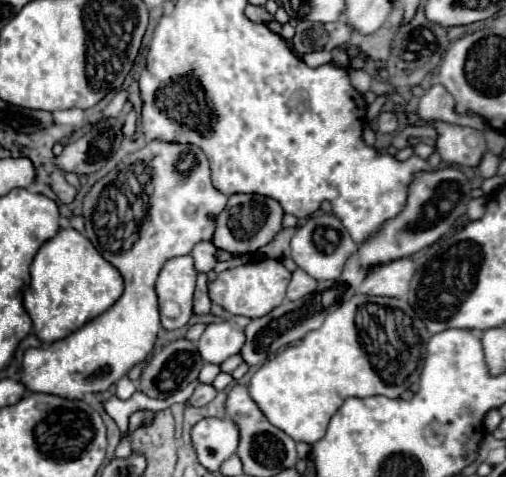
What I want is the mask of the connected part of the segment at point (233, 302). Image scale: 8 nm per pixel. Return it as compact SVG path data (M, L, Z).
M262 259L250 265L240 265L240 267L218 273L216 281L208 283L208 289L210 289L212 303L224 307L232 315L258 319L268 315L272 307L278 307L286 299L288 281L290 281L290 271L278 259Z

